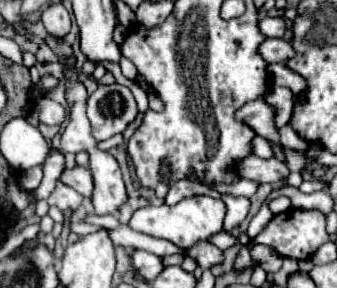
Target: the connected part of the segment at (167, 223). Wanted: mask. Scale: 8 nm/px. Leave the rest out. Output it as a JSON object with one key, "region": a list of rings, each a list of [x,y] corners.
{"region":[[[192,196],[186,200],[180,200],[176,206],[168,206],[168,204],[144,206],[134,212],[128,226],[136,232],[142,232],[142,234],[166,238],[166,240],[174,242],[178,248],[186,250],[188,246],[196,244],[198,240],[204,240],[210,234],[220,232],[222,222],[224,222],[224,214],[226,214],[226,204],[222,204],[222,200],[212,198],[212,196]]]}

